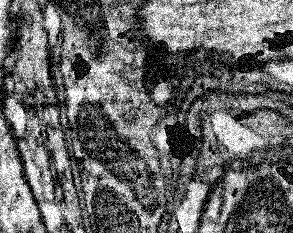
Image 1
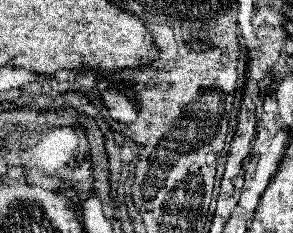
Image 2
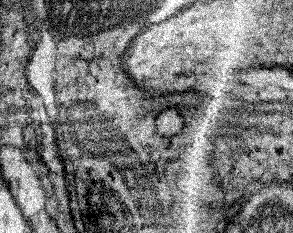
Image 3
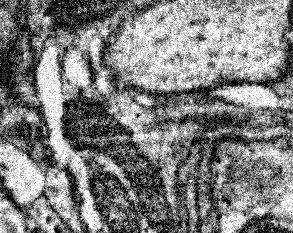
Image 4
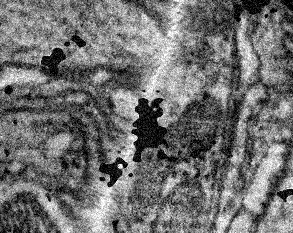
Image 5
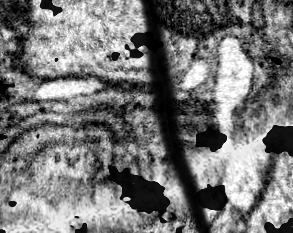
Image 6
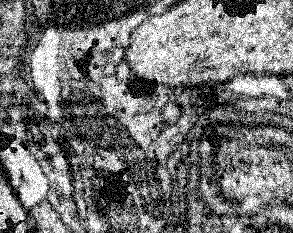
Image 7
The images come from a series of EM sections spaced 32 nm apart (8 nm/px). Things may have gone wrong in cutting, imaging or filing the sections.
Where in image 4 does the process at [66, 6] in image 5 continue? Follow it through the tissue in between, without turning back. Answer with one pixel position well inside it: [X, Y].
[238, 38]

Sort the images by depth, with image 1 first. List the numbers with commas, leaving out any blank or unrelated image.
1, 2, 5, 3, 7, 6, 4

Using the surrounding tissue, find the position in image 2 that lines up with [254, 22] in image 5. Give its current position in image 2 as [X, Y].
[257, 10]

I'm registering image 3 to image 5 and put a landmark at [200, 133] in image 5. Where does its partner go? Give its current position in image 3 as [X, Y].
[88, 134]

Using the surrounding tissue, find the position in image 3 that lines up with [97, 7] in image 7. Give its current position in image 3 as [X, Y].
[93, 17]

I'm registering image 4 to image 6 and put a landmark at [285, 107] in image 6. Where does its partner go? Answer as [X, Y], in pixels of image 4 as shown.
[3, 108]

